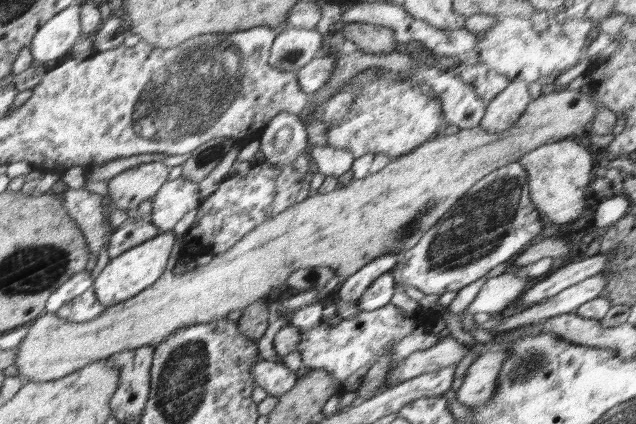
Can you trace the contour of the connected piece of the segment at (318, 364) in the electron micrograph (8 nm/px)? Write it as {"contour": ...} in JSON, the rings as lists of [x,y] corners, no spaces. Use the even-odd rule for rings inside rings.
{"contour":[[[391,302],[376,310],[361,311],[354,318],[344,318],[333,326],[325,324],[315,329],[302,331],[298,343],[298,352],[302,358],[304,370],[326,370],[338,381],[335,393],[343,390],[343,382],[360,367],[375,363],[377,358],[390,353],[392,360],[389,372],[410,354],[417,350],[426,350],[438,343],[440,330],[433,331],[435,324],[441,324],[442,314],[432,309],[422,309],[414,318],[404,318],[400,310]]]}

